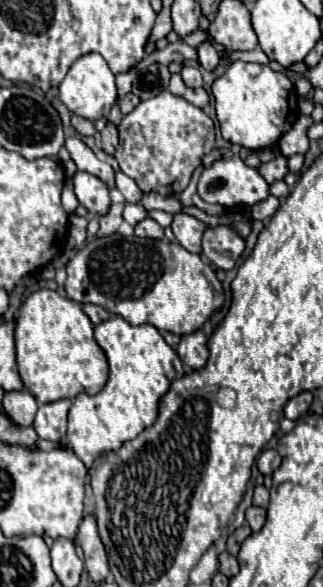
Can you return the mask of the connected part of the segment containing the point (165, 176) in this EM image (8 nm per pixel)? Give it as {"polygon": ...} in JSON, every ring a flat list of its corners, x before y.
{"polygon":[[169,91,159,93,157,97,141,101,129,115,125,115,119,123,119,147,115,149,115,159,119,169,135,179,143,193,155,191,159,195,179,195,191,181,193,171,201,165,203,155,215,149,215,127,213,121,195,105,185,101,179,95]]}

